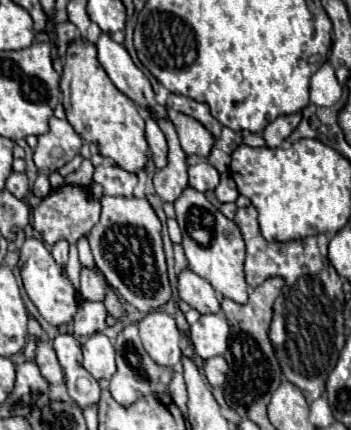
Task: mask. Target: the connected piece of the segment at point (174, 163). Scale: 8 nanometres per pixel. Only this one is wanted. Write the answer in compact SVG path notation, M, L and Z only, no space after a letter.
M159 119L157 121L161 131L167 137L169 143L169 165L165 169L159 169L153 177L153 185L157 195L163 201L173 203L181 191L187 187L187 165L185 165L185 153L179 145L179 137L177 131L173 127L173 123L169 119Z

